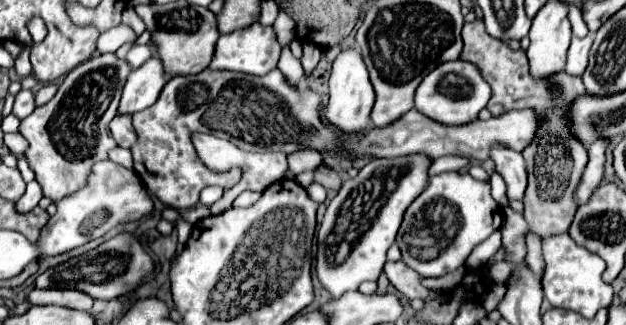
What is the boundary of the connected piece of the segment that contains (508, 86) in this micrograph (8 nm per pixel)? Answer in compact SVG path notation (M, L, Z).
M483 21L463 25L461 59L477 65L485 81L491 85L493 95L487 103L487 109L493 117L517 109L531 109L541 115L541 131L537 133L537 139L533 139L533 143L529 143L529 147L525 147L525 151L521 153L527 163L529 175L529 185L523 201L525 221L529 223L529 229L541 239L567 233L577 211L577 205L573 203L573 191L577 189L581 173L587 165L585 145L579 139L573 139L573 135L569 135L569 127L565 127L565 107L569 107L569 103L573 103L577 95L585 93L581 77L561 71L557 75L549 75L549 79L533 79L525 51L513 51L499 39L487 35Z

